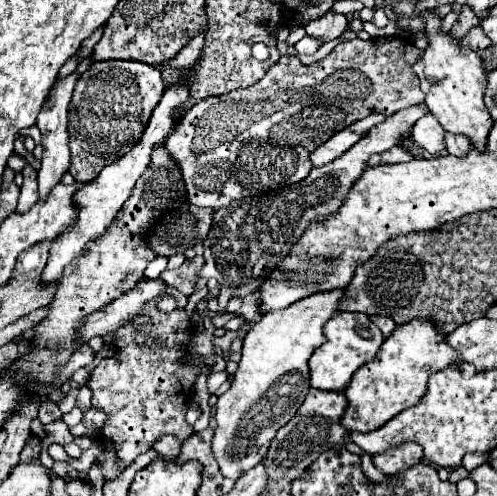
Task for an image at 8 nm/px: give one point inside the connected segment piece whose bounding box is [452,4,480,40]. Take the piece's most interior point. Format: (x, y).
(468, 19)

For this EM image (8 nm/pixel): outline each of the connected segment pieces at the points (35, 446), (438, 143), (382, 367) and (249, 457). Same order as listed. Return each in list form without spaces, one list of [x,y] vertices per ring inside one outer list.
[[[33,434],[33,436],[35,439],[27,440],[24,446],[24,450],[22,450],[20,454],[20,459],[23,462],[39,460],[41,440],[36,435]]]
[[[432,114],[422,116],[412,128],[412,140],[416,144],[420,144],[424,150],[432,152],[432,154],[444,150],[442,138],[444,138],[444,130],[442,130],[442,126],[438,124],[438,120]]]
[[[408,322],[396,326],[396,330],[384,340],[382,350],[374,362],[368,362],[354,374],[350,384],[344,388],[348,408],[340,424],[348,432],[372,432],[394,418],[404,408],[414,406],[422,394],[426,394],[426,382],[432,372],[438,372],[452,362],[458,362],[458,352],[450,348],[444,334],[432,326],[432,322]]]
[[[344,288],[310,294],[288,308],[264,314],[246,334],[234,382],[216,404],[214,418],[218,428],[214,430],[212,450],[222,476],[238,480],[244,472],[262,462],[274,434],[296,416],[310,390],[308,360],[312,352],[326,342],[322,328],[338,314],[344,296]]]

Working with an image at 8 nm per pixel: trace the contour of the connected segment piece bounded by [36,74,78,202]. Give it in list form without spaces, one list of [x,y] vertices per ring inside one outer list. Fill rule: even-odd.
[[[70,74],[66,76],[62,82],[56,82],[56,86],[52,88],[42,112],[38,114],[38,122],[36,126],[42,132],[42,146],[44,146],[44,156],[42,156],[42,168],[38,170],[38,184],[40,184],[40,200],[44,202],[50,196],[50,190],[62,180],[62,176],[68,172],[70,168],[70,136],[68,136],[68,104],[72,98],[72,90],[76,86],[78,76]]]

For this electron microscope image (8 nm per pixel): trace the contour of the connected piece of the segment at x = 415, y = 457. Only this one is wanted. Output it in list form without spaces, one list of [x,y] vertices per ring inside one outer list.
[[[406,442],[402,446],[396,446],[396,448],[390,448],[388,452],[384,454],[376,454],[372,456],[372,462],[374,466],[388,474],[388,476],[394,476],[398,472],[406,472],[410,470],[414,464],[418,464],[422,460],[422,448],[420,446],[414,446],[414,442]]]

